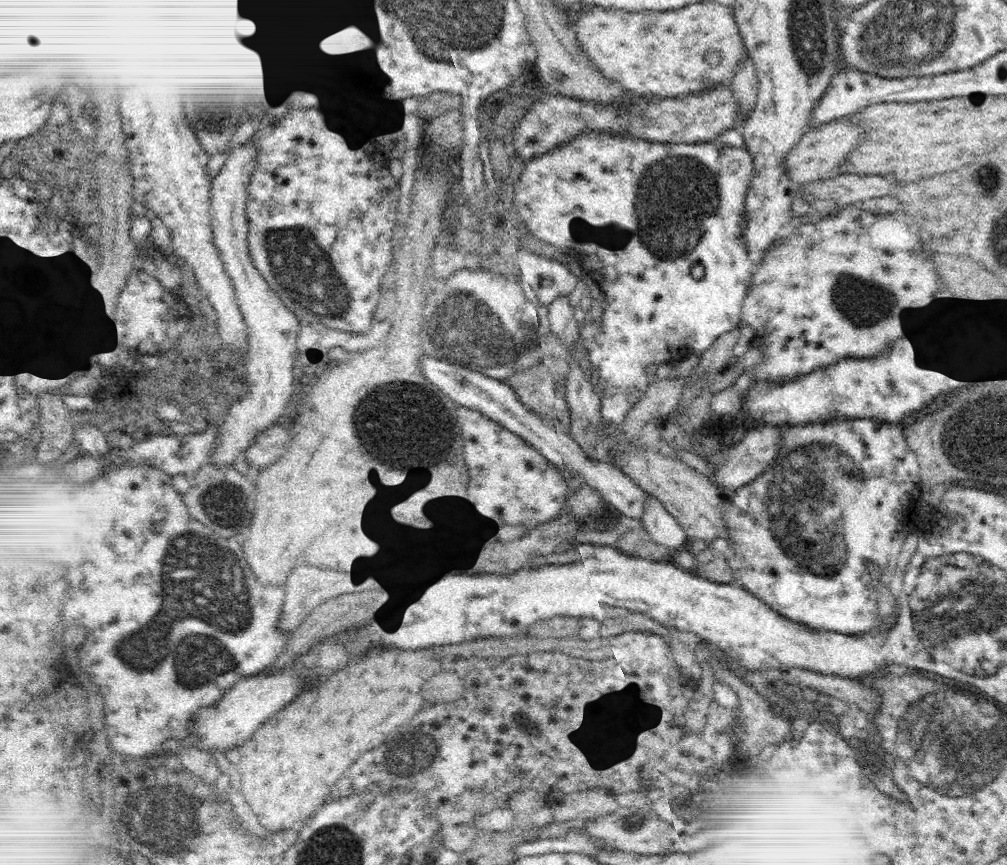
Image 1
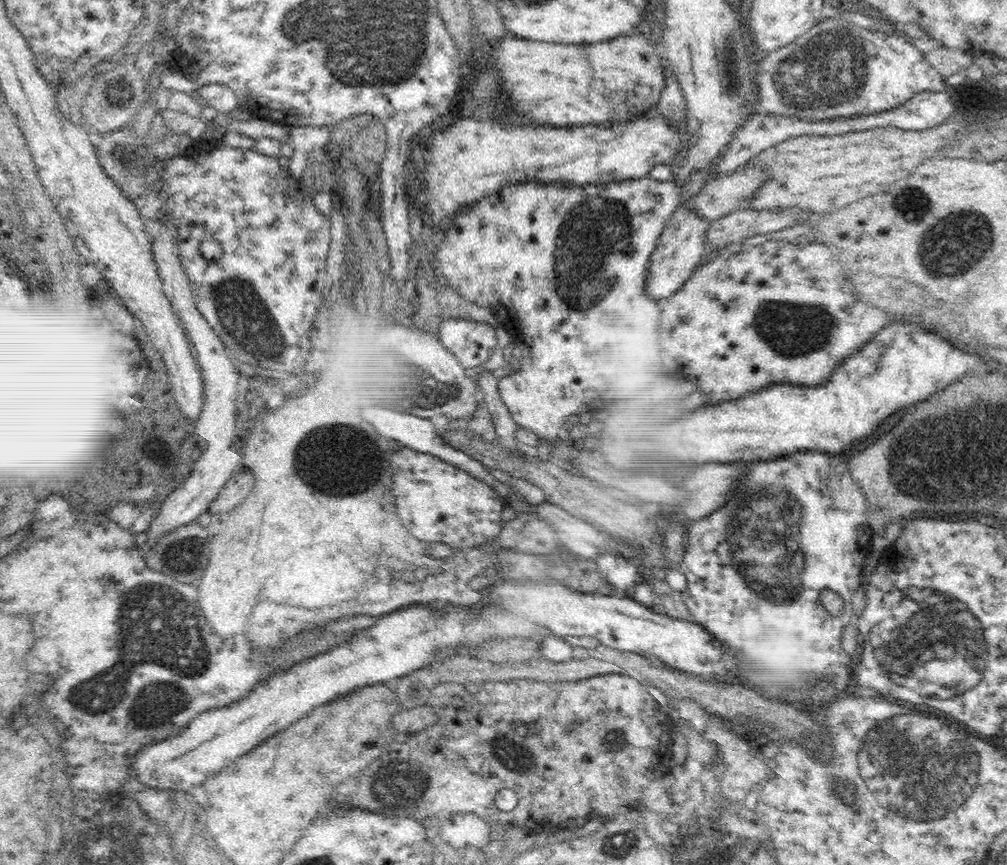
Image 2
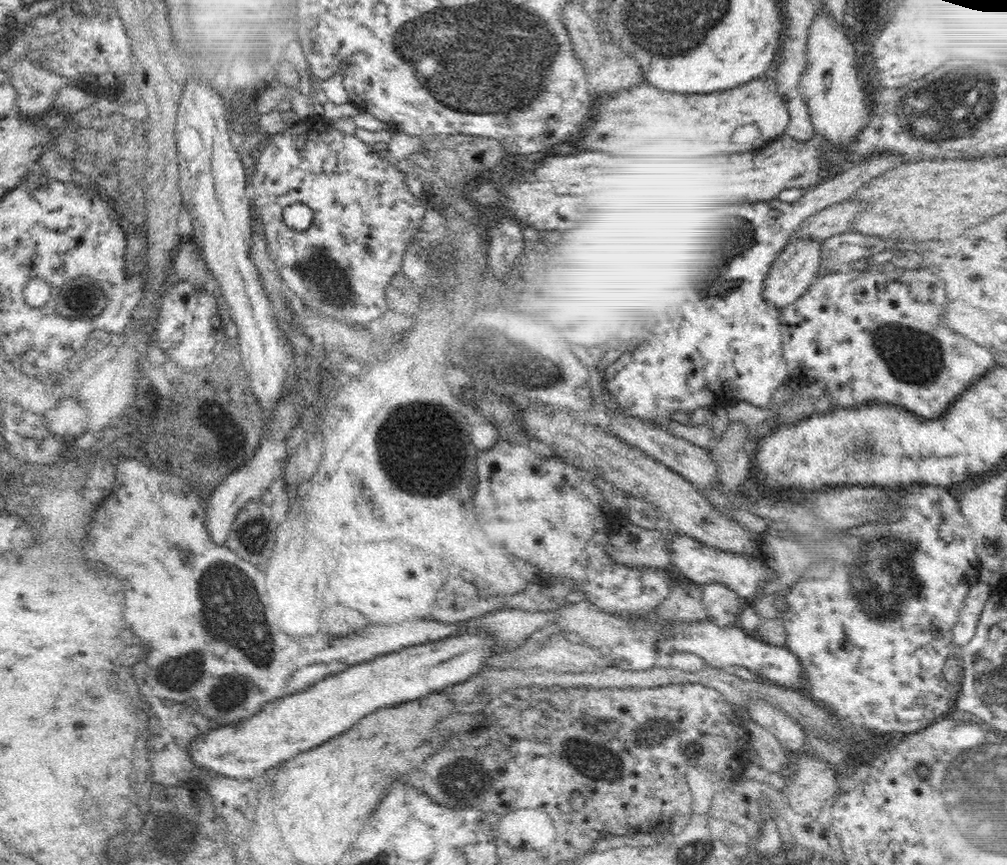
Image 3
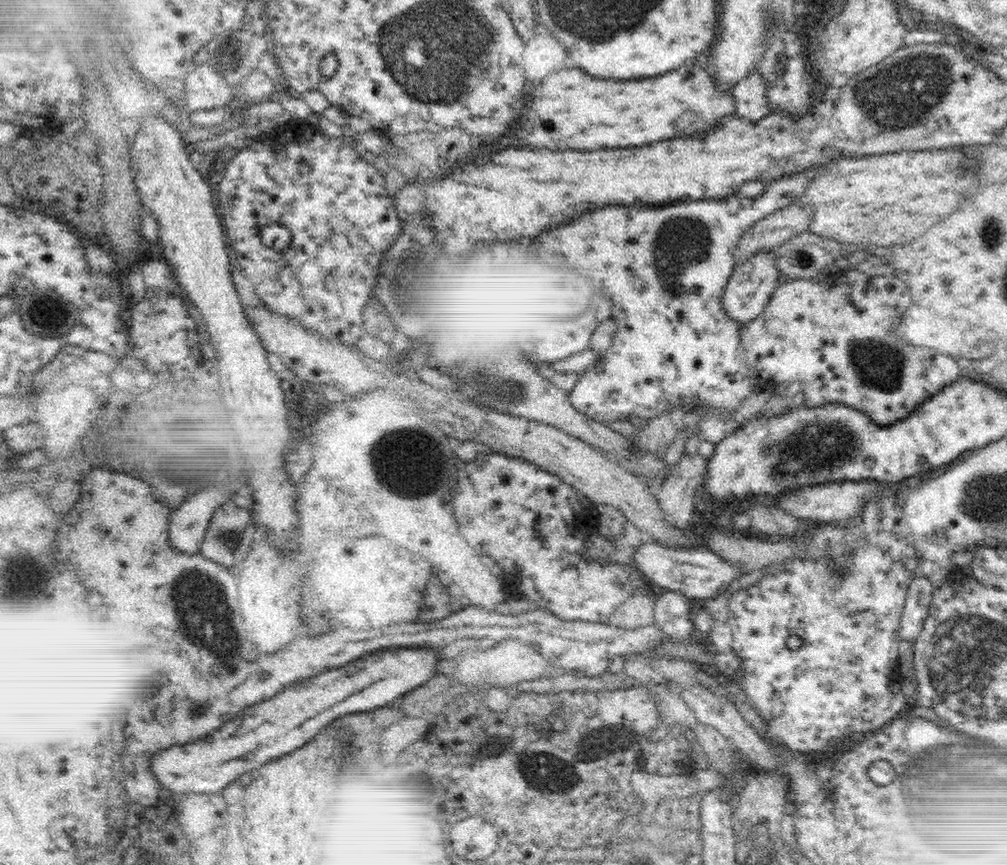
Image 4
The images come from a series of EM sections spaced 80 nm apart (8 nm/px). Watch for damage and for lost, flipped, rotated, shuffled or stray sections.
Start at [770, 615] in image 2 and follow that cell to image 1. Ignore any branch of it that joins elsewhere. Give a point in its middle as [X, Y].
[842, 493]

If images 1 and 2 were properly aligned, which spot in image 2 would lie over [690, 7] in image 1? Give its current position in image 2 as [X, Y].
[619, 38]

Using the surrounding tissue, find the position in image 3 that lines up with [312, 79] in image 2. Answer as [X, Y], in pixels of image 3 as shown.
[420, 96]

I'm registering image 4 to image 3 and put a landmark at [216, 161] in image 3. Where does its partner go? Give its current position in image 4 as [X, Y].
[179, 181]

